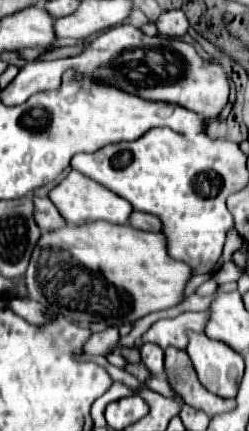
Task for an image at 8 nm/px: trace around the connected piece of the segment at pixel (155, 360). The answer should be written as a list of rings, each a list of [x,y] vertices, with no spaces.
[[[143,344],[141,346],[141,360],[147,366],[147,370],[157,376],[163,372],[163,350],[155,344]]]

